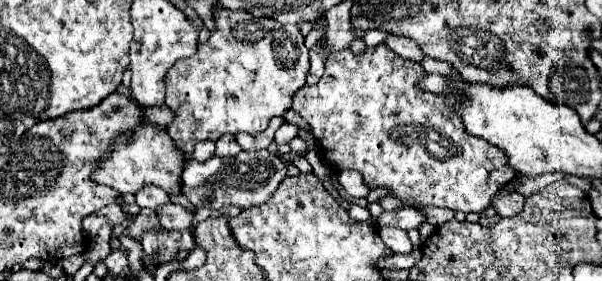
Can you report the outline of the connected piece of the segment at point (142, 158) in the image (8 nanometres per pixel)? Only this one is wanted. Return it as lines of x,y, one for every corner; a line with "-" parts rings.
142,120
134,128
130,142
114,144
110,154
100,160
98,168
92,172
90,178
98,184
114,188
118,194
134,194
144,188
144,184
156,184
172,194
180,192
180,172
186,158
188,156
172,148
172,140
168,140
168,132
164,132
164,128
156,128
156,124

